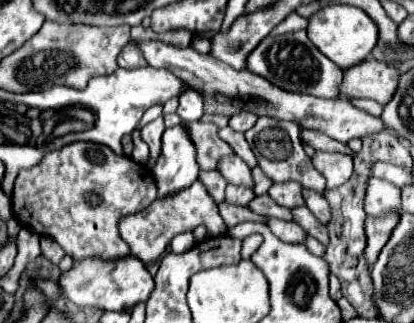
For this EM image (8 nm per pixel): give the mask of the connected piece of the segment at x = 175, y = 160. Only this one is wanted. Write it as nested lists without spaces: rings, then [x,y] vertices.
[[[179,123],[163,133],[163,151],[153,169],[159,197],[189,187],[199,175],[197,151],[191,143],[189,129]]]

